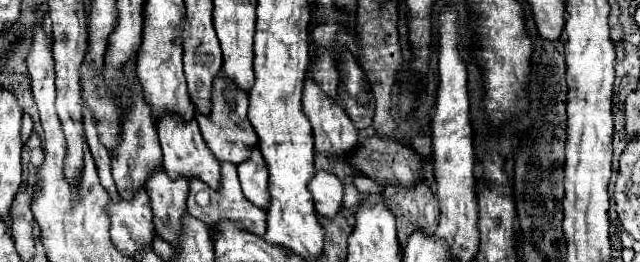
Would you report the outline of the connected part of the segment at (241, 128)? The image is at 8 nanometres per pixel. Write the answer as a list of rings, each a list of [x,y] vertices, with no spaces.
[[[215,78],[213,82],[213,110],[211,110],[211,116],[203,116],[203,114],[197,114],[195,120],[201,128],[201,134],[207,142],[207,146],[211,148],[211,152],[217,156],[217,160],[221,162],[233,162],[233,164],[241,164],[245,160],[249,160],[251,156],[251,150],[257,148],[257,134],[251,126],[249,130],[249,118],[247,118],[247,108],[249,108],[249,96],[245,92],[235,92],[235,110],[229,110],[225,98],[223,98],[223,88],[229,86],[227,80],[223,78]]]

